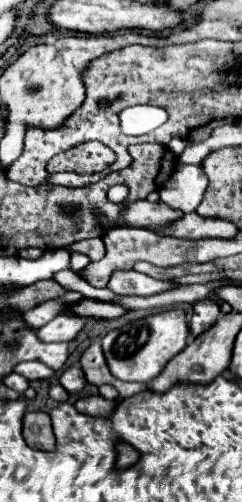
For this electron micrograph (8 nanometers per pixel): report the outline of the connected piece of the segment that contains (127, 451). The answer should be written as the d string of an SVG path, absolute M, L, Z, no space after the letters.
M117 445L117 467L123 469L123 467L129 467L131 463L135 463L135 459L139 459L139 453L133 449L133 447L125 447L125 445Z

